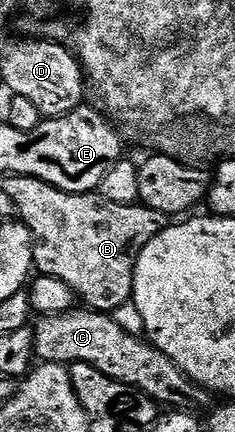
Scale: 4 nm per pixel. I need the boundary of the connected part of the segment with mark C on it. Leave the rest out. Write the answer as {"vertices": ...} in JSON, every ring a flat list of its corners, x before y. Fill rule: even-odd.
{"vertices":[[85,306,69,312,42,314,33,325,34,354,43,364,87,364,100,374,148,394,160,406,170,410,198,410,211,407,211,393,202,388,141,335,133,336,114,321,113,315,96,312]]}

